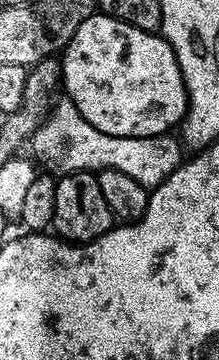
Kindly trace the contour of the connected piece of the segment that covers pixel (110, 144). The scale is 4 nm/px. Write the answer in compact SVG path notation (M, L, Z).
M61 97L54 102L45 120L33 132L31 144L38 161L45 166L42 168L50 172L118 171L127 173L127 177L135 177L139 185L152 189L173 172L175 163L169 160L177 151L173 137L169 133L155 137L111 137L107 133L99 133L99 129L88 123L79 109L75 109L71 100Z

